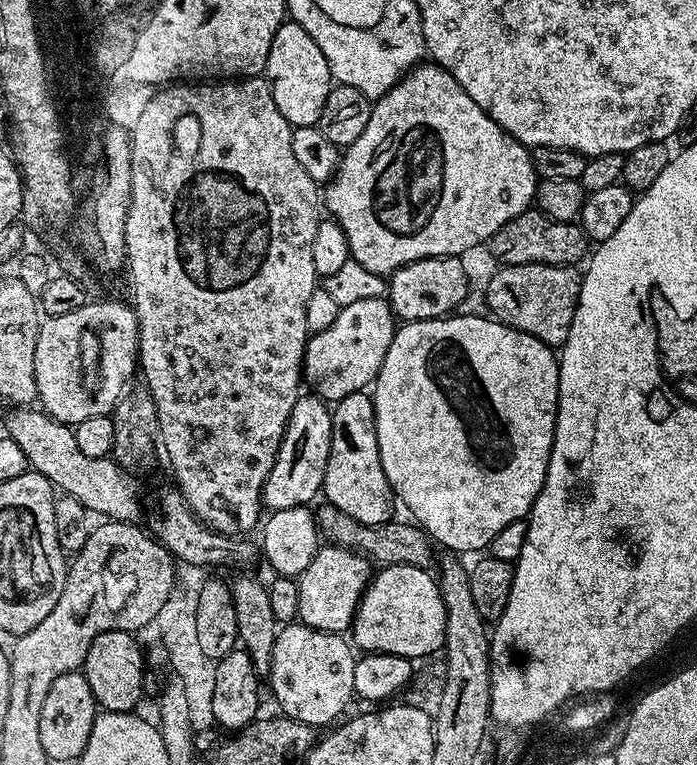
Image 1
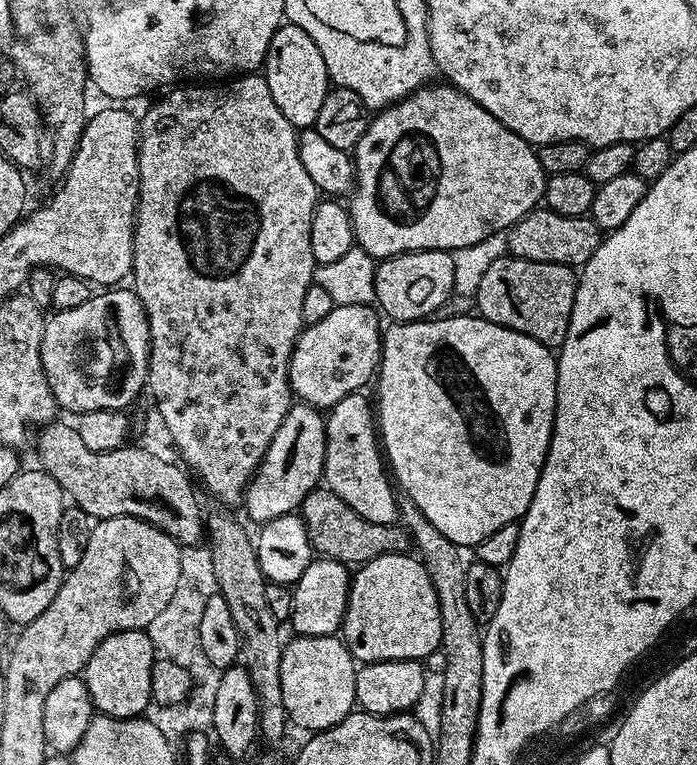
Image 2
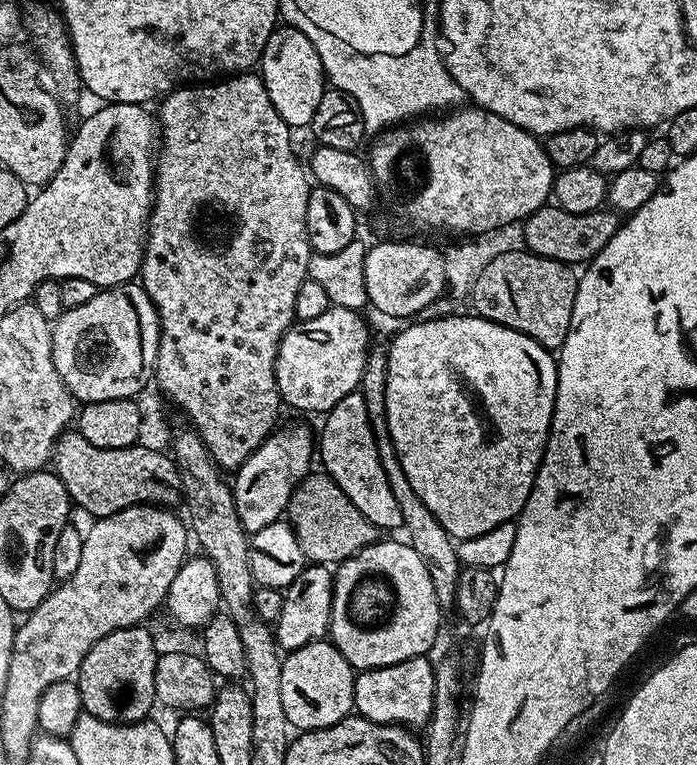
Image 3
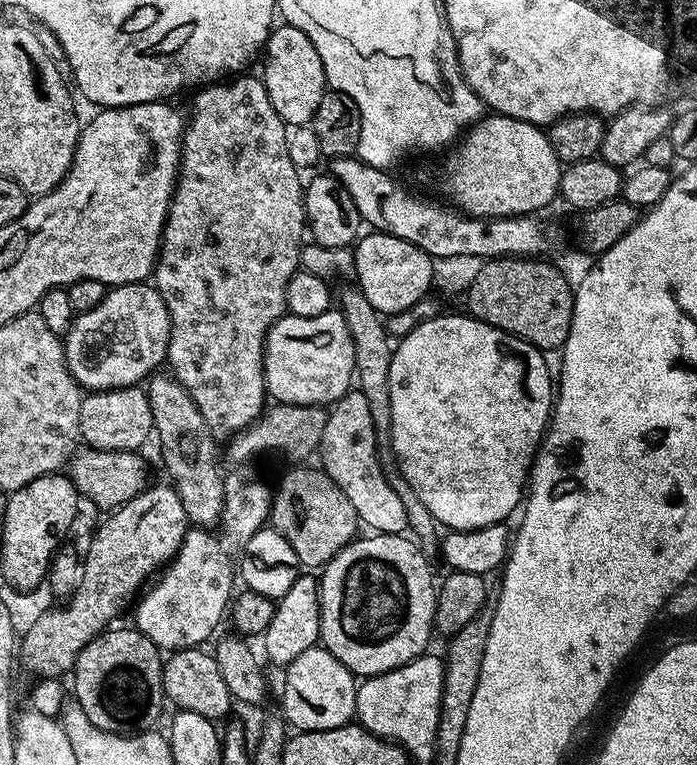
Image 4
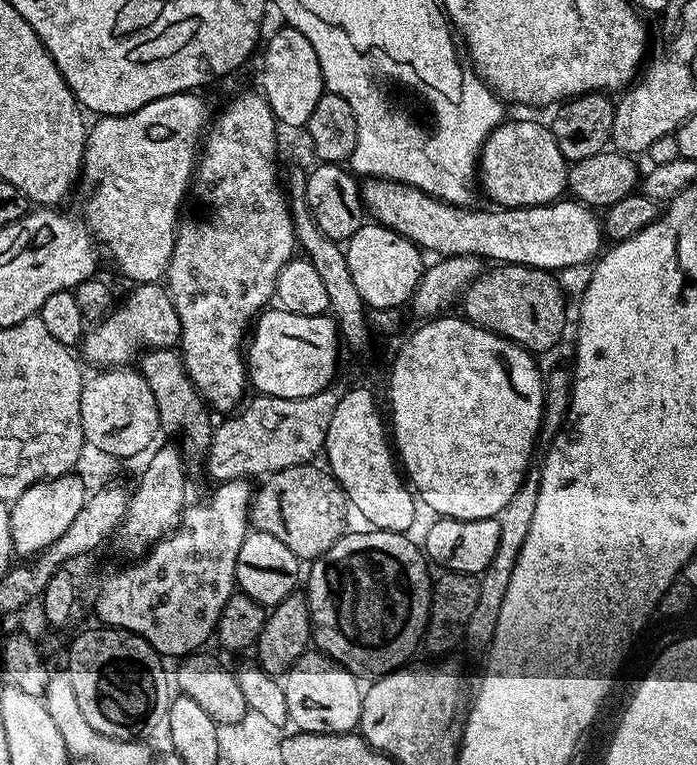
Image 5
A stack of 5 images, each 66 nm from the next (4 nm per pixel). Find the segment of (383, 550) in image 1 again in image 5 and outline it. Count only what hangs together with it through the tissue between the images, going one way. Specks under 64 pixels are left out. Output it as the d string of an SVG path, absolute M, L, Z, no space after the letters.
M315 463L299 464L272 473L261 483L264 484L261 488L255 489L250 509L251 527L255 531L265 532L278 538L282 546L290 546L290 550L302 562L311 562L326 554L326 550L330 550L330 546L334 546L334 542L338 542L346 532L346 527L344 528L346 497L340 489L340 483L332 477L331 472L323 467L320 467L321 469L316 467Z

